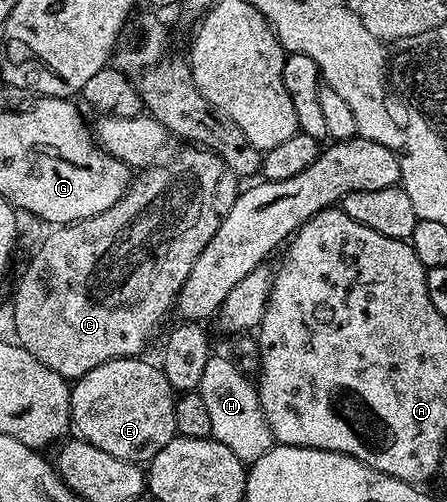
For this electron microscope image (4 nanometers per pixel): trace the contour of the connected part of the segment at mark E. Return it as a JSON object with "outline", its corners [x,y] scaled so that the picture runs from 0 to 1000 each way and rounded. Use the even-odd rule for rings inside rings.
{"outline":[[[304,711],[235,719],[217,727],[217,735],[199,735],[199,743],[159,763],[159,847],[166,865],[271,918],[313,926],[336,922],[342,908],[360,902],[360,894],[369,894],[369,886],[394,873],[387,839],[394,781],[385,779],[362,735],[324,717],[327,713]]]}

